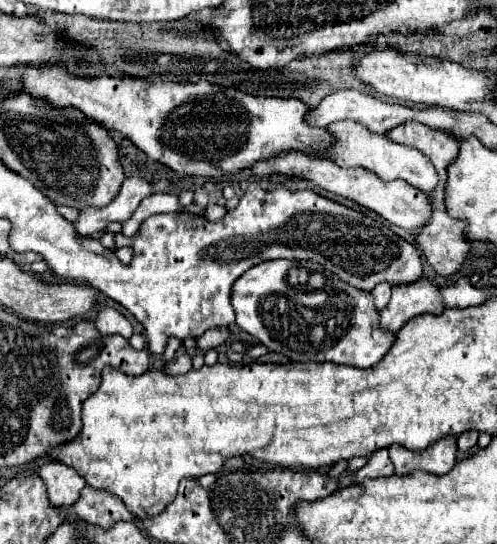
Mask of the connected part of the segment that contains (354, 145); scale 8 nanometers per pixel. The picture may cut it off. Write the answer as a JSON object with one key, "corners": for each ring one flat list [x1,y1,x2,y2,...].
{"corners":[[353,121,331,123,327,129,337,137,337,143,329,151,325,151,321,155,333,157,341,167,365,167,365,169,371,169,373,173,377,173,383,181,403,179,409,185,413,185,413,187,417,187,417,189,421,189,425,193,429,193,431,189,435,189,435,185,437,185,435,167,417,149,393,143,385,135,375,135,369,129,365,129,363,125,357,125]]}

